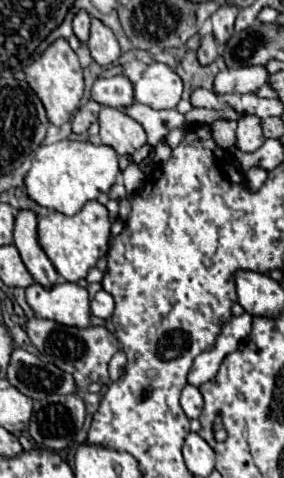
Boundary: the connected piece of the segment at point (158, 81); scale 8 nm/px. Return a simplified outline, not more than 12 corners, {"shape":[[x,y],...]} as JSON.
{"shape":[[164,63],[148,65],[134,99],[176,109],[182,79]]}

